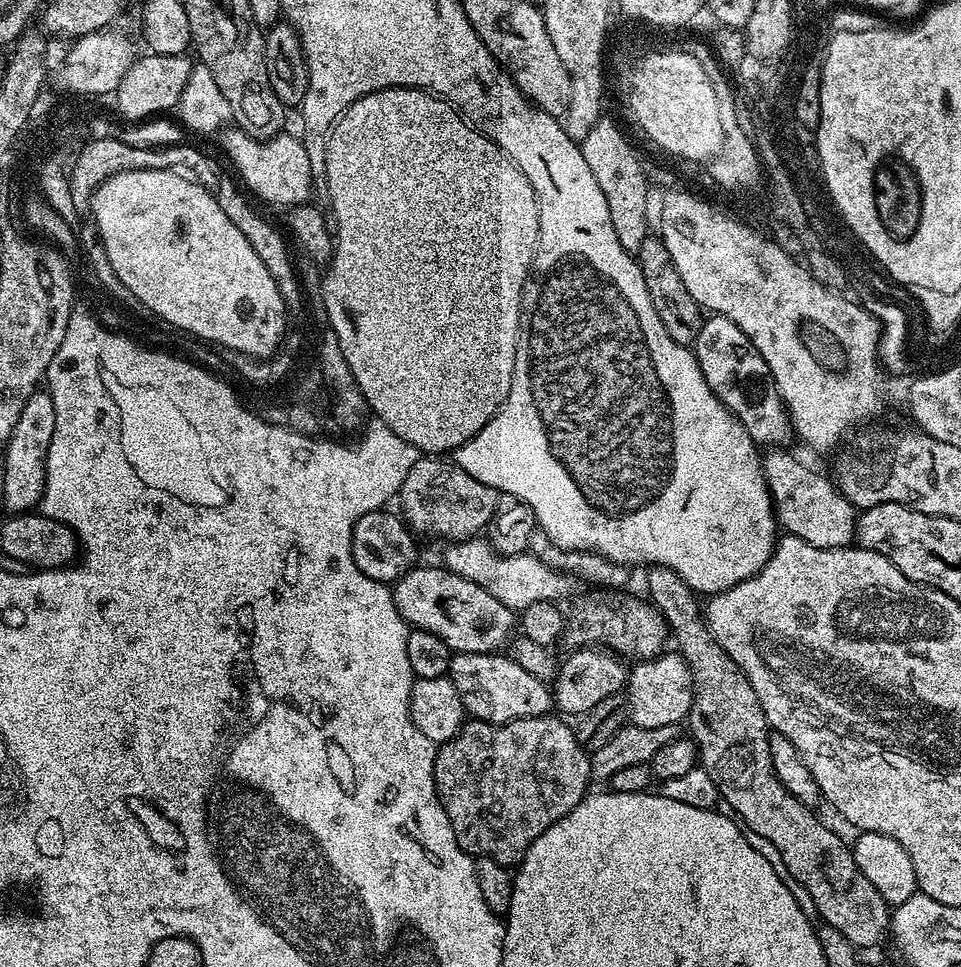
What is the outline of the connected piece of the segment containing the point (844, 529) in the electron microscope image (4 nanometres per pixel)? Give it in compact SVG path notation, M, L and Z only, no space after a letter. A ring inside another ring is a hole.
M776 446L762 456L764 481L772 496L779 527L787 535L802 538L810 546L819 548L847 548L856 539L858 508L838 490L835 483L828 481L820 472L803 464L796 456ZM768 452L768 453L767 453Z

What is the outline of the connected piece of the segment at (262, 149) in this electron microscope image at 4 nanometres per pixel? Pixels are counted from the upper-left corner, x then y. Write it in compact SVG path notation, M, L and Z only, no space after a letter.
M228 126L219 133L218 139L228 155L230 163L236 167L244 184L260 200L268 204L288 204L299 206L309 203L313 195L310 160L306 158L304 141L299 135L277 134L267 140L256 140L239 126Z

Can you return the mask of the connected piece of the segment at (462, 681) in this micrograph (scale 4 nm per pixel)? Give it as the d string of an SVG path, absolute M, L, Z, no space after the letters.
M457 652L448 667L454 690L462 698L462 706L469 717L491 724L505 724L531 716L547 716L553 711L554 701L549 685L534 678L530 670L522 670L518 662L507 655L494 652Z

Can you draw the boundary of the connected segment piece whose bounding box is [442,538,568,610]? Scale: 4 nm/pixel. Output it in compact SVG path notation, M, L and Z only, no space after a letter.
M484 538L458 540L447 545L444 552L443 567L448 571L482 586L498 602L513 610L523 610L534 602L543 600L559 601L560 595L568 588L568 580L551 568L548 562L528 552L520 552L517 556L501 556L492 549L492 545Z

